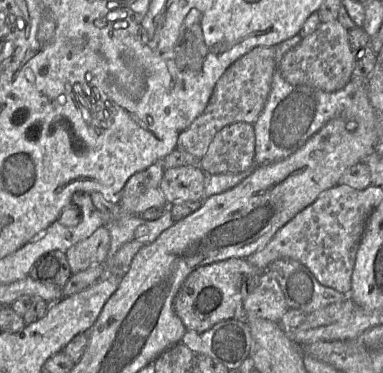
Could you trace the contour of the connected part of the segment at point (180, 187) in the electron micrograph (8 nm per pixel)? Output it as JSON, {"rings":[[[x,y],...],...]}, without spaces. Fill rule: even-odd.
{"rings":[[[182,166],[164,170],[159,189],[169,205],[178,201],[203,202],[204,172],[200,166]]]}

